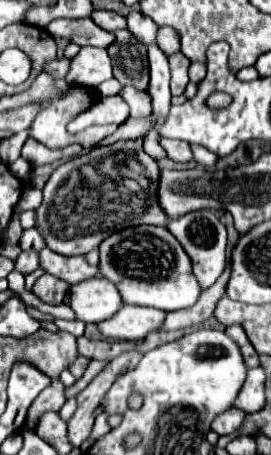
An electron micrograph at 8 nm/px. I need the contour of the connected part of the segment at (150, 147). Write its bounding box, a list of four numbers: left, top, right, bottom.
[143,129,167,159]

